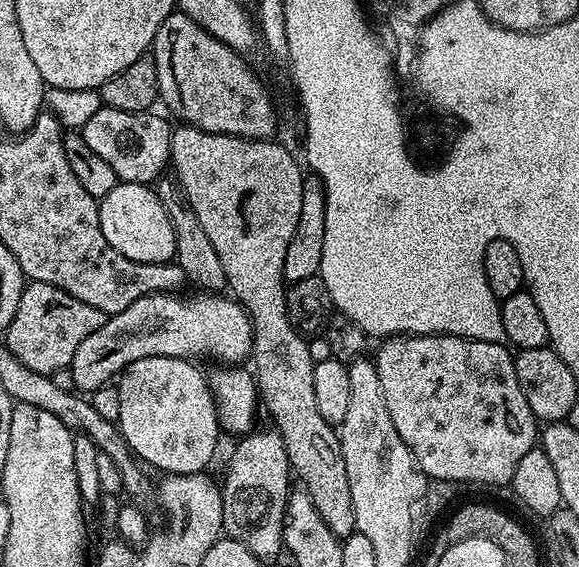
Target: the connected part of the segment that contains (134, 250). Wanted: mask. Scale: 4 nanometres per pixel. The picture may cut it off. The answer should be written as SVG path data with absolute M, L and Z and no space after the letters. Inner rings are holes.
M118 182L105 197L98 199L101 232L105 232L105 240L113 244L117 252L121 252L134 262L169 262L175 257L175 237L173 224L169 220L169 212L165 212L165 204L161 204L158 193L150 185L141 182Z

